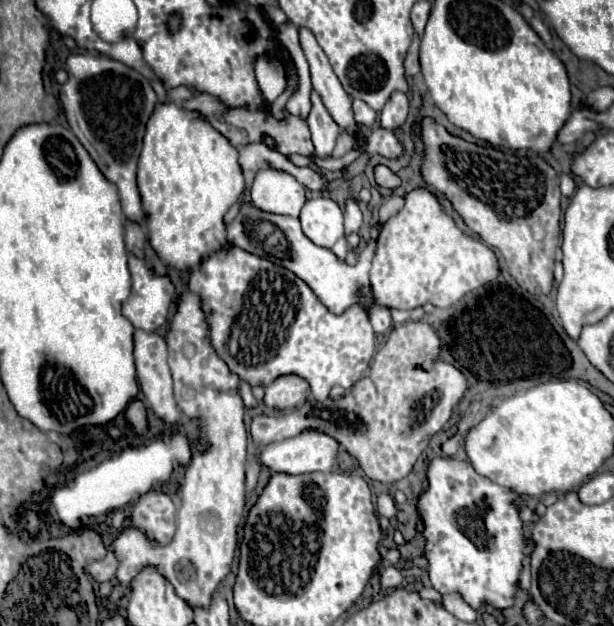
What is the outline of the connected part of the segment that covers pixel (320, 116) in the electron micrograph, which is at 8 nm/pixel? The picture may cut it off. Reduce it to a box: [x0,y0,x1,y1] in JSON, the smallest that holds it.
[308,91,340,157]

